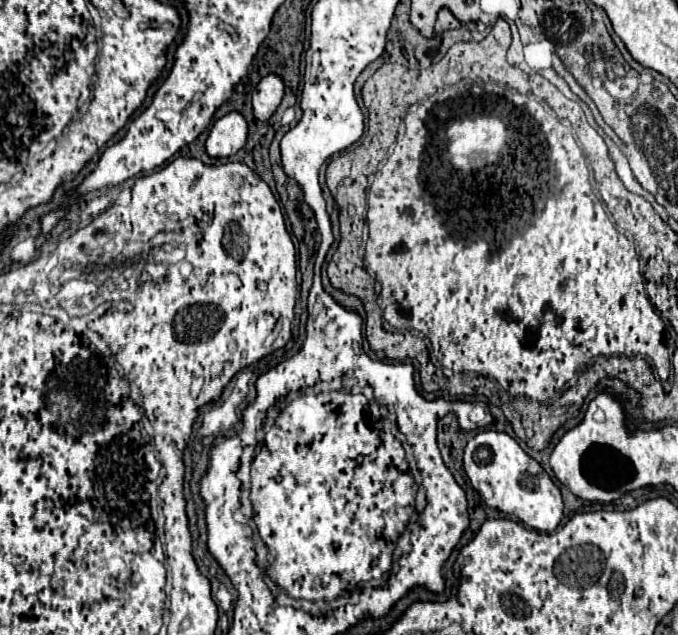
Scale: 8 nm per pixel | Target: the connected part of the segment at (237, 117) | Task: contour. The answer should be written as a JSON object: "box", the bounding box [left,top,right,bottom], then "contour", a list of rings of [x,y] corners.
{"box":[206,111,248,157],"contour":[[[238,111],[226,113],[212,125],[206,141],[206,151],[210,157],[230,157],[246,145],[246,137],[248,123],[244,115]]]}

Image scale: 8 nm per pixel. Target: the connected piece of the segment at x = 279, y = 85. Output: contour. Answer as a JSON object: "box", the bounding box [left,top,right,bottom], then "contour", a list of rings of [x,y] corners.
{"box":[252,73,284,121],"contour":[[[270,73],[266,75],[258,87],[252,93],[252,105],[254,105],[254,115],[260,121],[268,121],[276,107],[280,105],[284,97],[284,81],[280,75]]]}

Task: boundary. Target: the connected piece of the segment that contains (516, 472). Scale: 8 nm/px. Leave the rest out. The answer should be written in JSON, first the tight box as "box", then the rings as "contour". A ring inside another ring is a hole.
{"box":[464,431,562,531],"contour":[[[480,431],[464,447],[464,471],[488,507],[516,517],[536,531],[554,531],[562,521],[562,495],[542,465],[508,433]]]}

